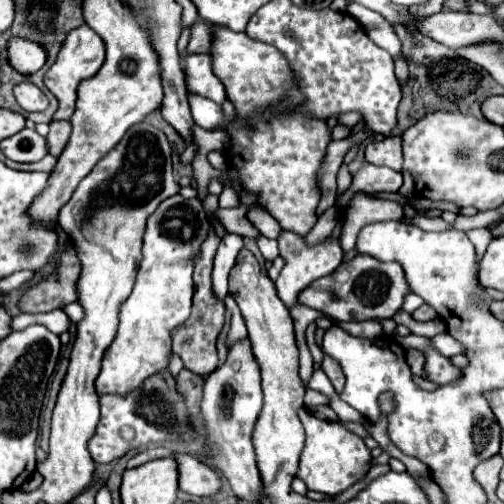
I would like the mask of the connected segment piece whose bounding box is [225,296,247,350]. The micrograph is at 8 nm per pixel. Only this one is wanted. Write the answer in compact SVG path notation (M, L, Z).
M227 296L227 310L231 312L231 328L229 328L229 334L227 334L227 350L235 344L235 342L241 342L247 338L247 328L241 328L241 312L235 304L235 300L231 296Z

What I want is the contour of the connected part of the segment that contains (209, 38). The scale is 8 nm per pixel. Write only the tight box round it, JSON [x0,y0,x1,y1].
[187,20,213,54]

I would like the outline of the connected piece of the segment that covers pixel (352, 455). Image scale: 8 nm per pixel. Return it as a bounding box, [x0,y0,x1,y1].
[297,408,371,498]

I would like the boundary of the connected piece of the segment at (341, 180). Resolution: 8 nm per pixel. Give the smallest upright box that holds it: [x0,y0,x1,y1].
[337,163,352,195]

